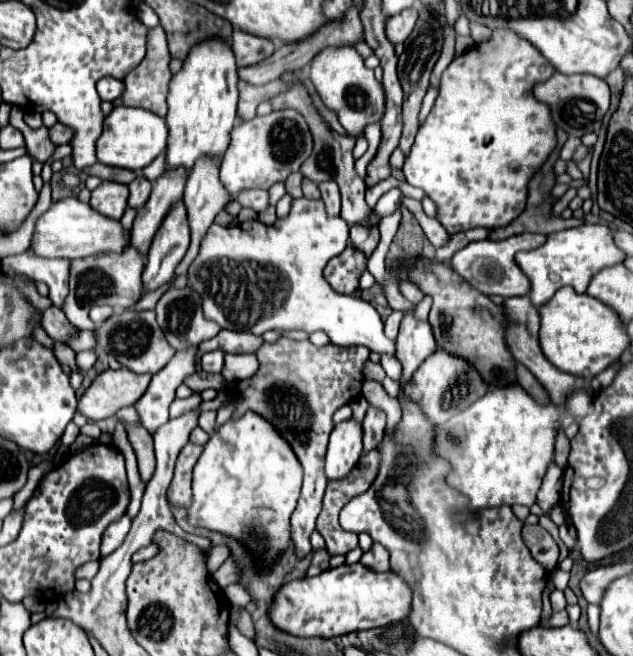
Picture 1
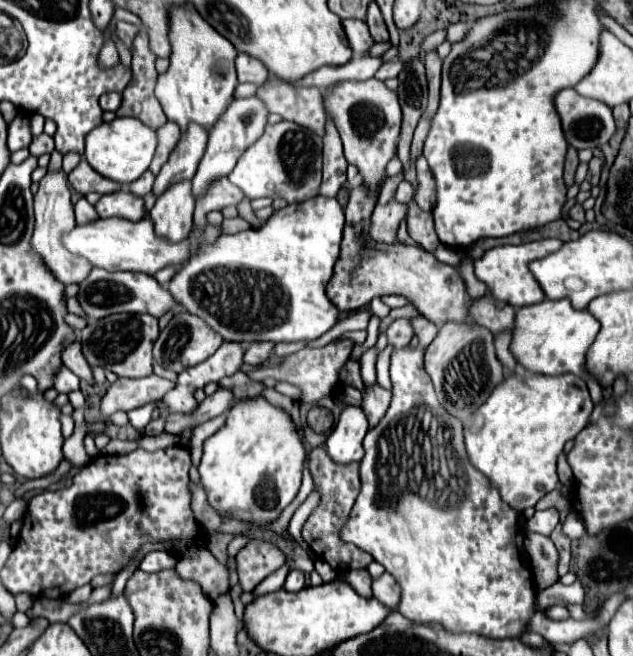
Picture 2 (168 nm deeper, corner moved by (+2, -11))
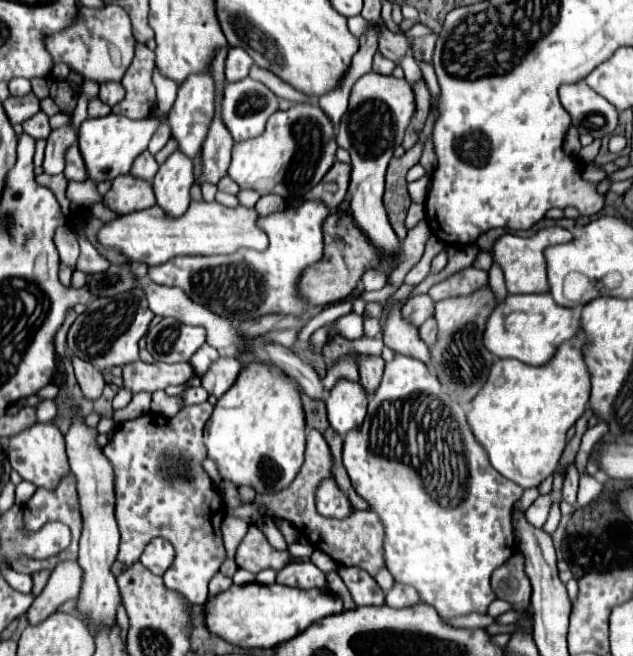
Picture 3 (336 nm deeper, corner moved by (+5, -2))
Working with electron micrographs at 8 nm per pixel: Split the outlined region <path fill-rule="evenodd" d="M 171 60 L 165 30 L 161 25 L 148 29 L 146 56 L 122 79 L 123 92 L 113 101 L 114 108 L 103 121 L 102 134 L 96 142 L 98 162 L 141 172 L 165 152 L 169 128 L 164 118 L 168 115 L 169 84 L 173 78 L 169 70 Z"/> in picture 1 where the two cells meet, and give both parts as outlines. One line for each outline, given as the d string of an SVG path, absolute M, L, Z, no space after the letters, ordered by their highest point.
M161 25L148 29L146 56L137 67L130 70L125 75L125 78L122 79L124 89L121 96L113 101L113 107L128 106L144 108L161 116L163 119L166 118L166 115L168 115L169 84L173 78L173 74L171 70L169 70L169 62L171 62L171 60L172 57L171 53L169 53L165 30Z
M118 106L106 116L102 125L102 134L96 142L96 156L98 162L107 166L117 168L127 168L136 172L141 172L143 168L153 163L157 156L161 155L167 149L169 128L165 119L161 116L145 110L144 108Z

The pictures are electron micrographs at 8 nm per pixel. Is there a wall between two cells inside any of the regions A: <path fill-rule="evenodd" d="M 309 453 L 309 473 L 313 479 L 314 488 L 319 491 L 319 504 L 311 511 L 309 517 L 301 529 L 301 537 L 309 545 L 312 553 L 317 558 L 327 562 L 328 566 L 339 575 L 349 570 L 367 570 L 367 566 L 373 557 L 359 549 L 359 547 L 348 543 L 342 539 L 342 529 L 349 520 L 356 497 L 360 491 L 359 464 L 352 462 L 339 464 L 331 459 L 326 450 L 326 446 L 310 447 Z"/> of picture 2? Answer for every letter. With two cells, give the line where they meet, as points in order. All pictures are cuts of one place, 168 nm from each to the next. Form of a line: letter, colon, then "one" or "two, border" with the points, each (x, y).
A: one

